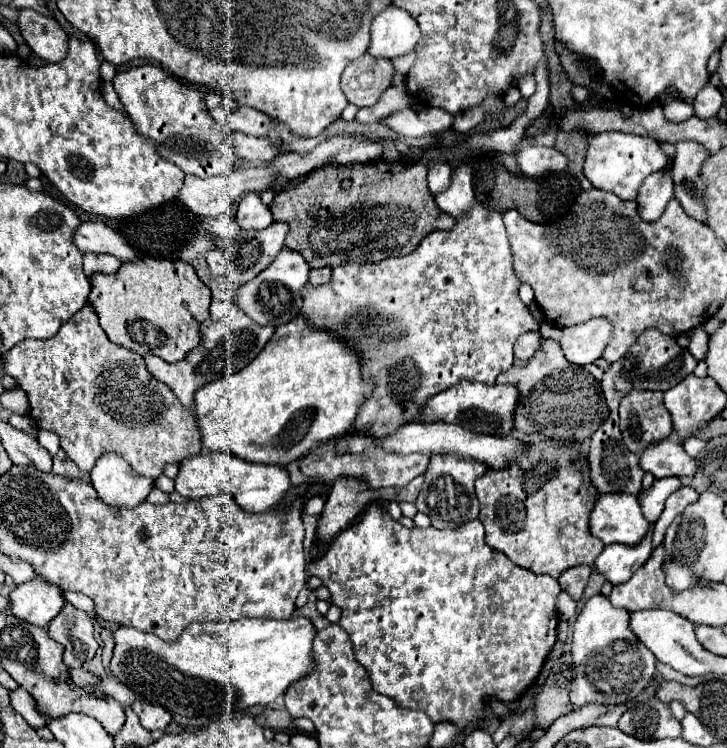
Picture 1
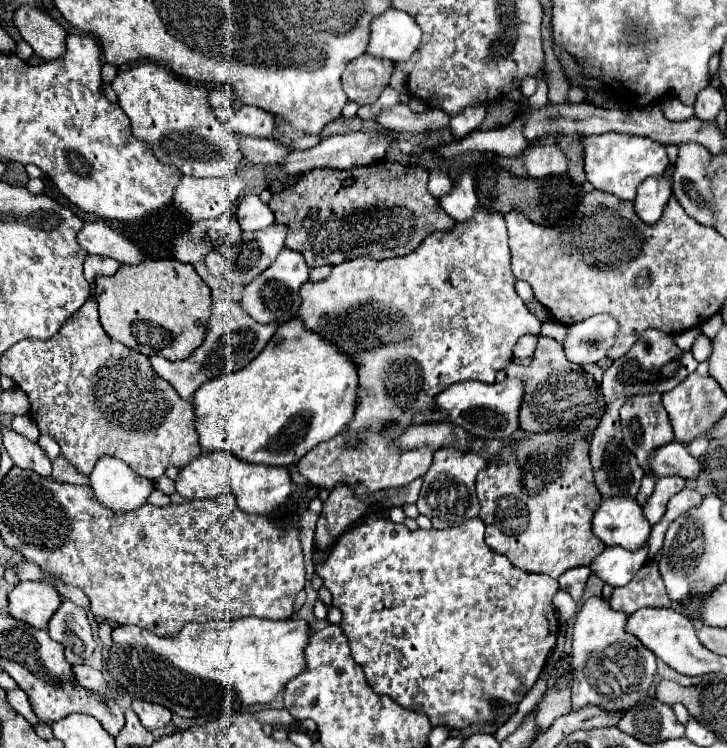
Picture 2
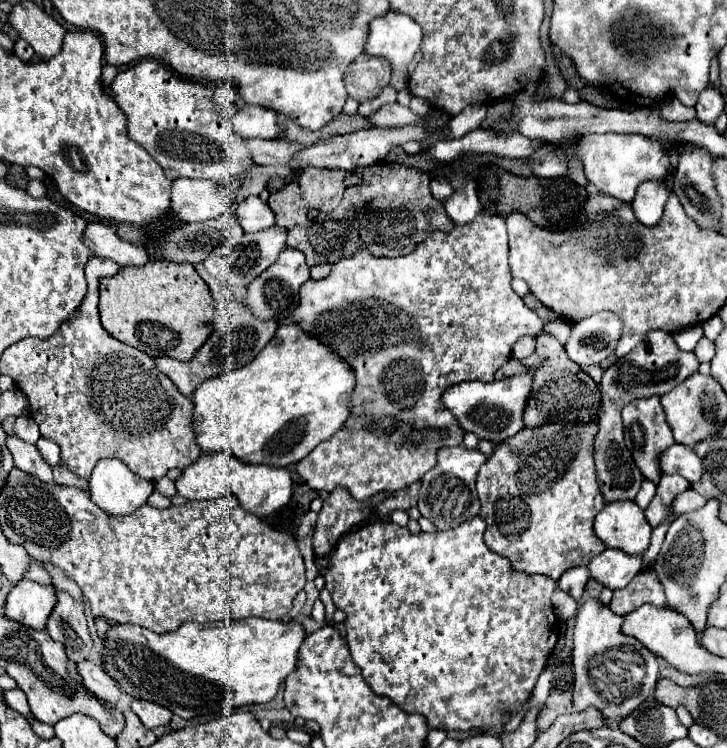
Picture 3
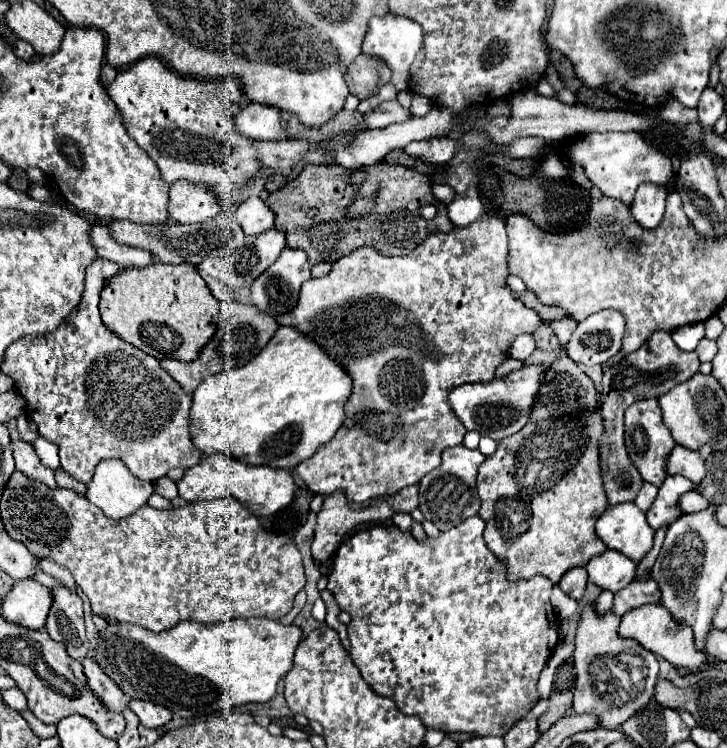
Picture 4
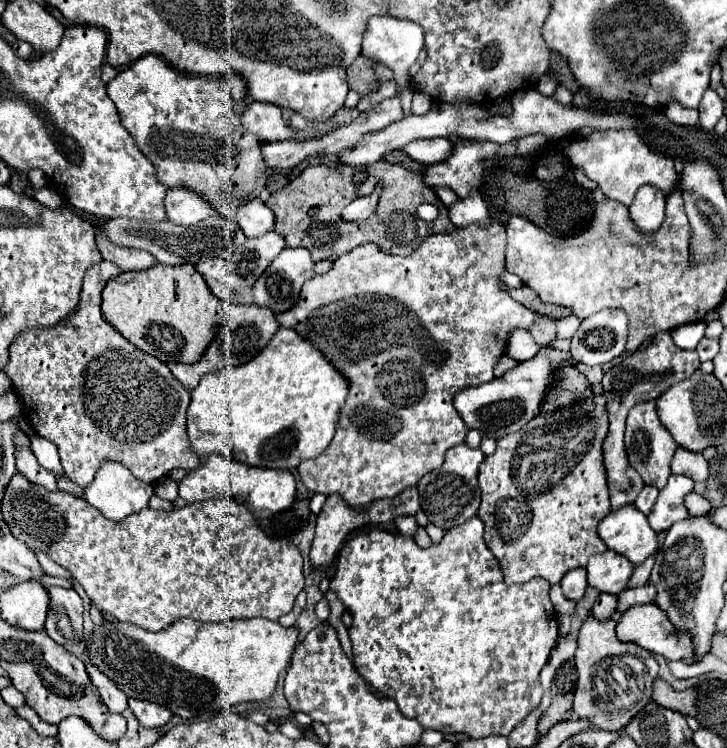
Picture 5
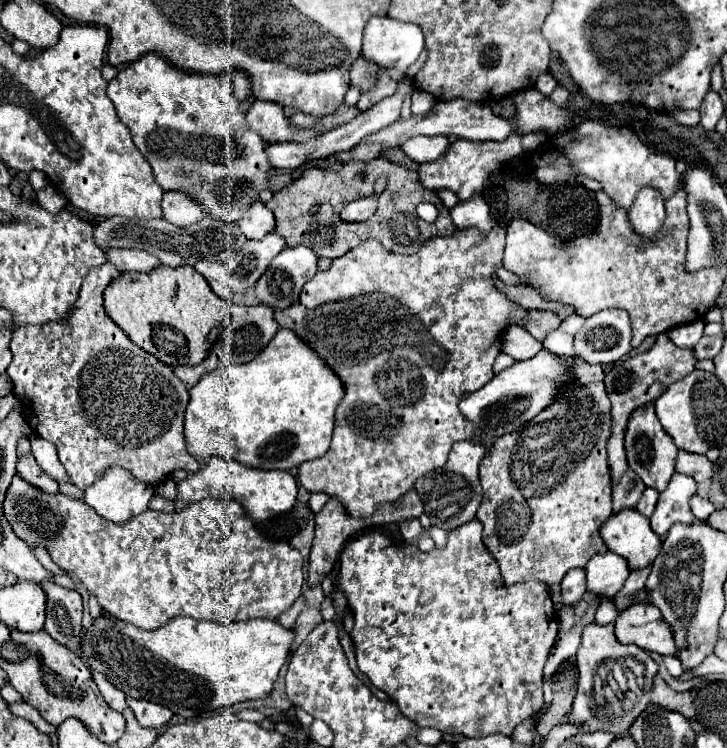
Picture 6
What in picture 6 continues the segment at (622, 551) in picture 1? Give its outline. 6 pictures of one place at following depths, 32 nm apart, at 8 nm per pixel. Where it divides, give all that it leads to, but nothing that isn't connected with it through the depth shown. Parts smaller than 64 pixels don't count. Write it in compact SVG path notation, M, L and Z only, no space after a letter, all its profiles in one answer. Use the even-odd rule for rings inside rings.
M614 552L594 556L586 566L586 590L596 596L612 598L626 582L630 570Z

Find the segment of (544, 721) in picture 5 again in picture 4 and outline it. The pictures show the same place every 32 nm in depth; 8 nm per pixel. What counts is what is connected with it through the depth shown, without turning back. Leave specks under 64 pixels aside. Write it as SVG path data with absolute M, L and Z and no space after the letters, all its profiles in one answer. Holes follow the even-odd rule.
M552 694L546 714L538 720L538 730L546 732L556 720L560 720L560 716L568 716L570 712L572 712L572 694Z

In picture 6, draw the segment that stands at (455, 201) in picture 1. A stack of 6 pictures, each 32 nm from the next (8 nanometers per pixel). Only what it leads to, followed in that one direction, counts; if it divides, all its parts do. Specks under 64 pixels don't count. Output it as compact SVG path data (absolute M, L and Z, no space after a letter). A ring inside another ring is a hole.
M474 196L466 202L456 204L450 210L450 216L456 224L458 230L468 230L468 228L478 228L484 236L488 236L488 232L494 228L494 220L490 216L490 208L484 202L484 198Z

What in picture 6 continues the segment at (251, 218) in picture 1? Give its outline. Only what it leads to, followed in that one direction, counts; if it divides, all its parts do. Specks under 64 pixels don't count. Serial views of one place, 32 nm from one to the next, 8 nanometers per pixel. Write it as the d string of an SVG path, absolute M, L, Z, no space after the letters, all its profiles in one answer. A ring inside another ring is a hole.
M258 200L252 204L252 208L246 210L244 218L240 220L240 230L250 240L260 240L266 234L274 232L274 216L272 212Z

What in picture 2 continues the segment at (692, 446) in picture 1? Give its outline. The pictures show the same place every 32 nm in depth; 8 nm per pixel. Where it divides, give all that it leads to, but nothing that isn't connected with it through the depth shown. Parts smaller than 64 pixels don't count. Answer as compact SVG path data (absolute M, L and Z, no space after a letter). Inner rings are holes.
M700 437L694 439L690 444L687 444L688 451L696 458L704 456L707 452L709 445L709 439L706 437Z

